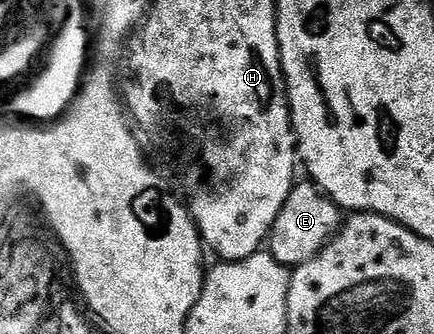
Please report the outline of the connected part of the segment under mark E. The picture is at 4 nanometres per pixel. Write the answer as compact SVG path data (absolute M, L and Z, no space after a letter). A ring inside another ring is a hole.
M303 179L291 190L281 215L273 219L271 236L267 238L266 248L277 259L277 263L294 267L316 257L339 231L341 210L326 193L320 191L310 180Z

